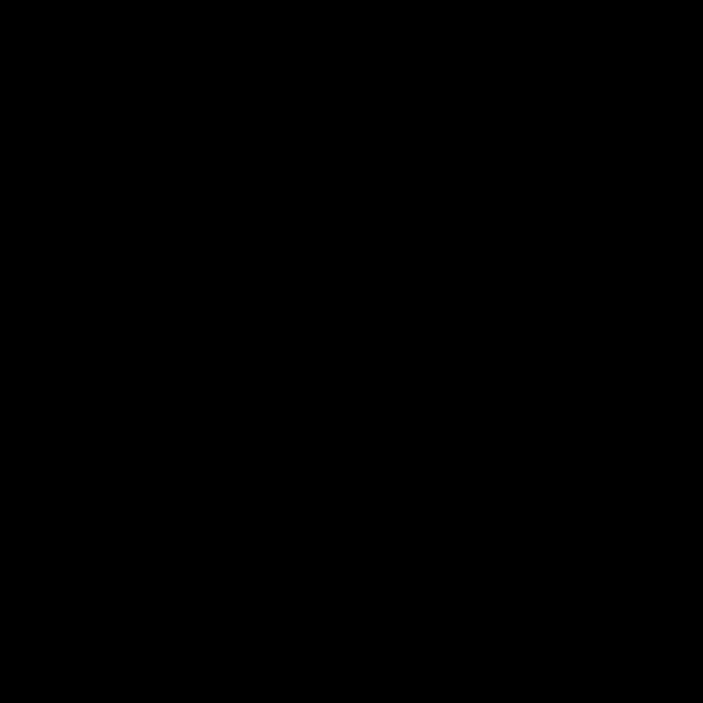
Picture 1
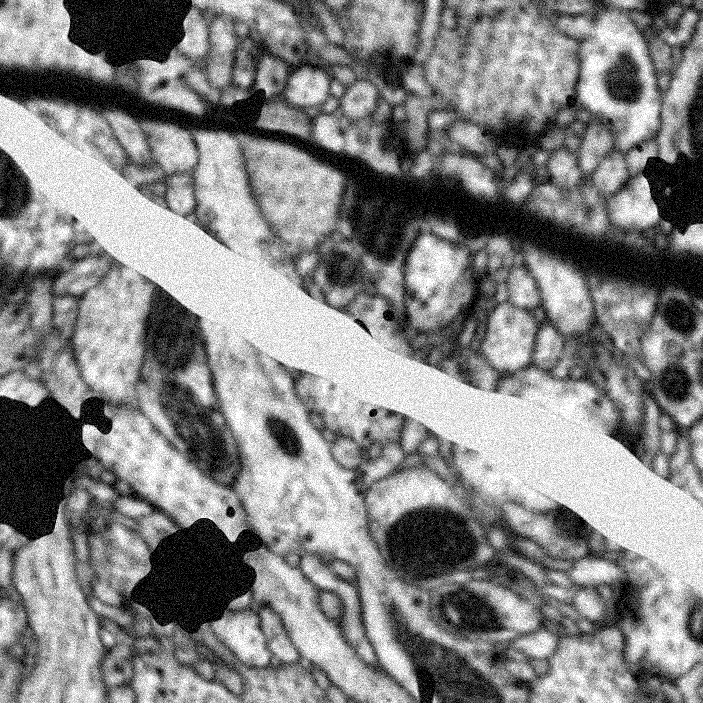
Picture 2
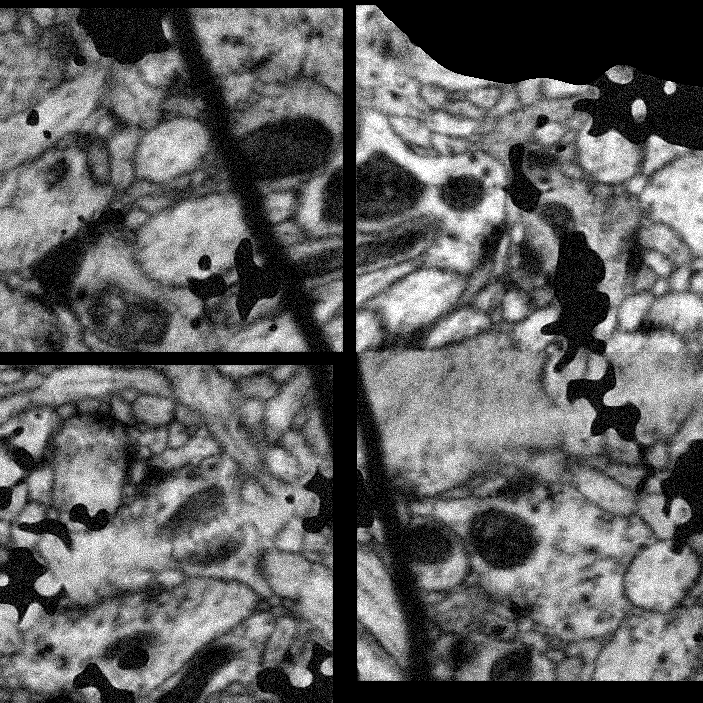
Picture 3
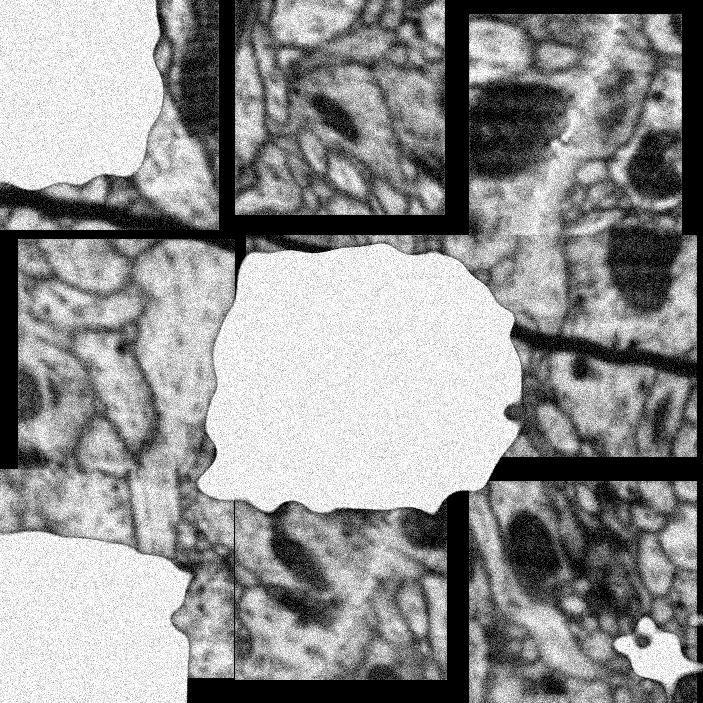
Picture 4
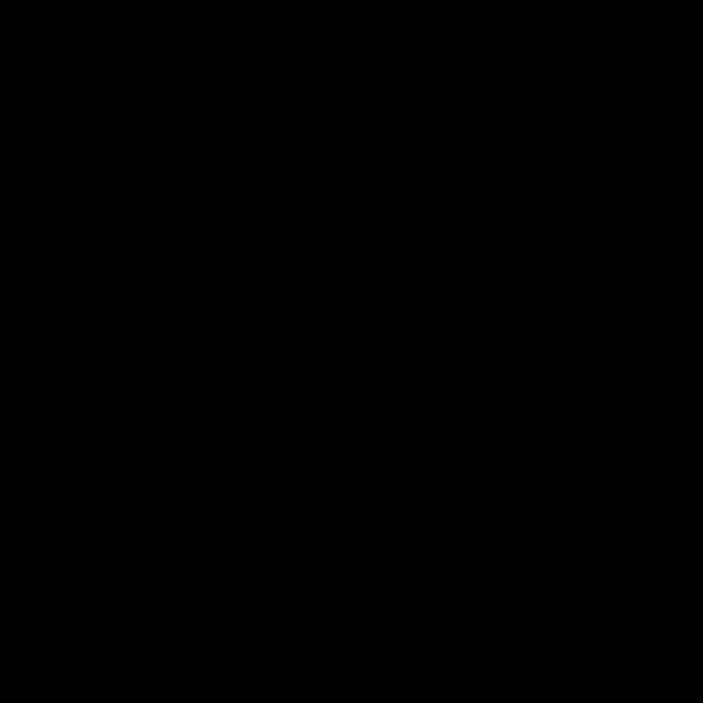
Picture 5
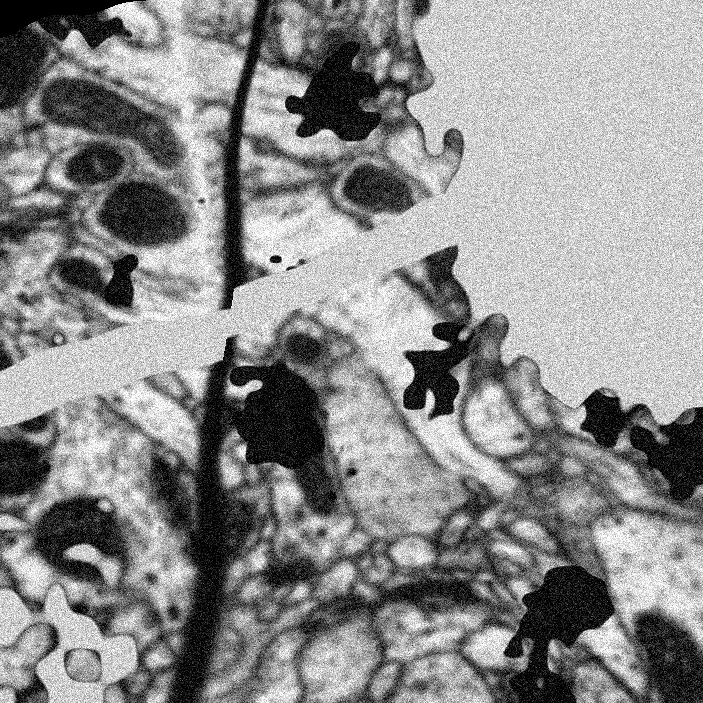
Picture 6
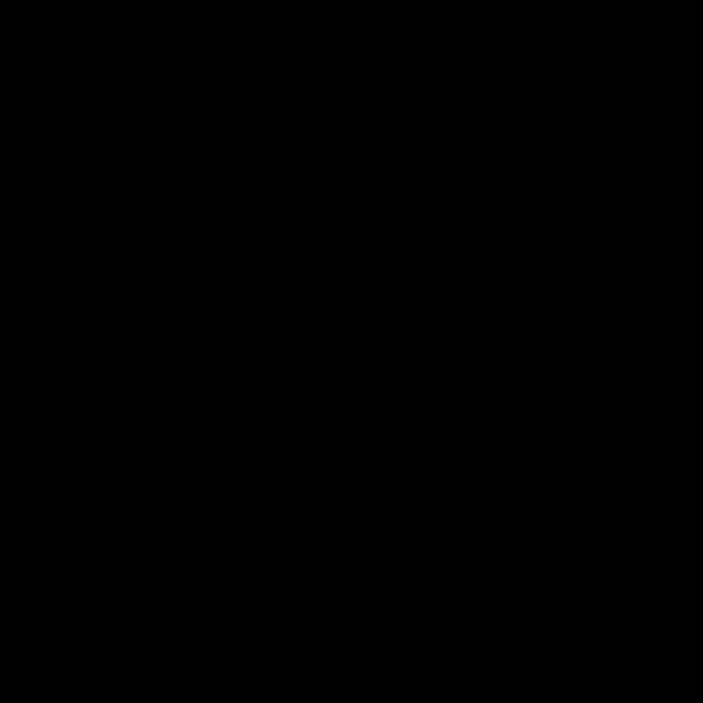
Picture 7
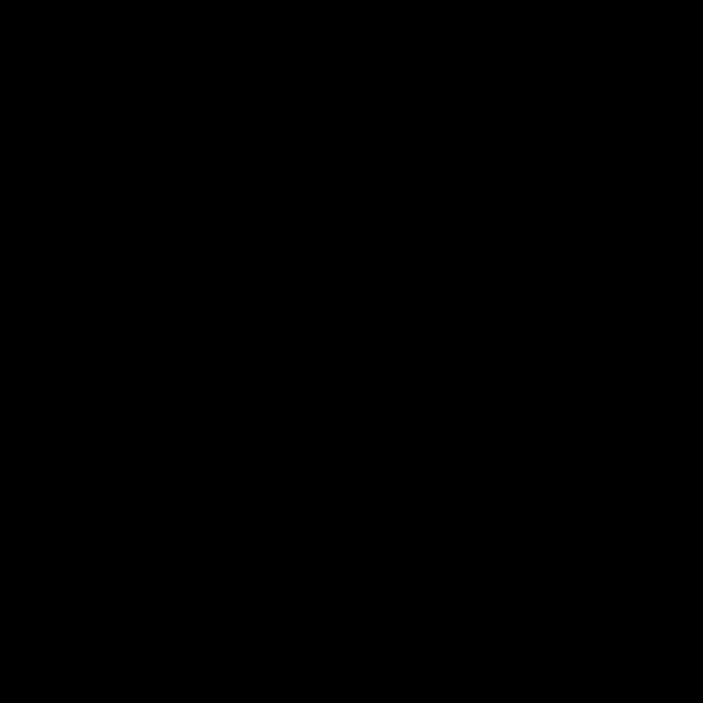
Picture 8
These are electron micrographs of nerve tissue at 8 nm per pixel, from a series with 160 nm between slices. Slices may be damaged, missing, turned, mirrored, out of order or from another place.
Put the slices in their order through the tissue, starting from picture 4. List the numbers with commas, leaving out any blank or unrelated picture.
4, 2, 6, 3

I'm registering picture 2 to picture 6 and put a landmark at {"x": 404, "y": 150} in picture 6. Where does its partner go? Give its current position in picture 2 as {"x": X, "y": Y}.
{"x": 132, "y": 418}

